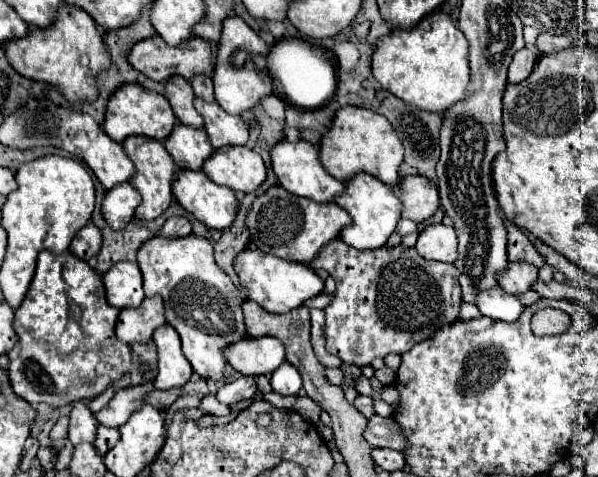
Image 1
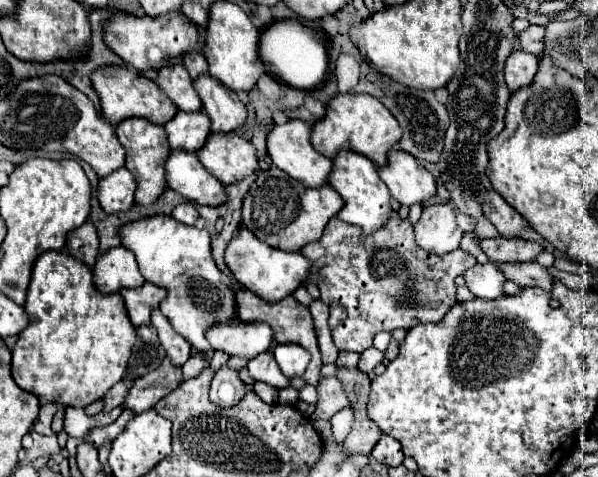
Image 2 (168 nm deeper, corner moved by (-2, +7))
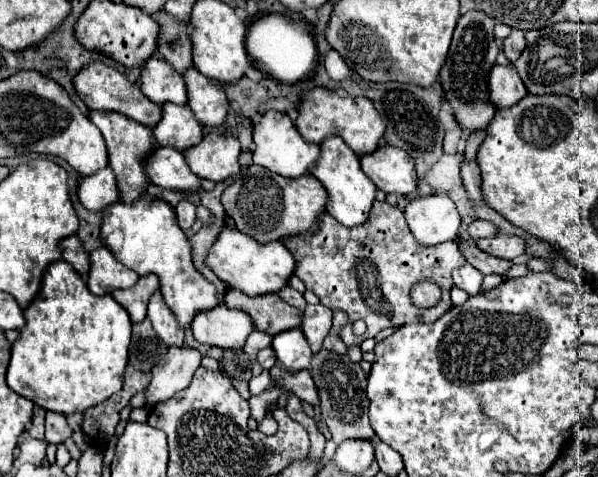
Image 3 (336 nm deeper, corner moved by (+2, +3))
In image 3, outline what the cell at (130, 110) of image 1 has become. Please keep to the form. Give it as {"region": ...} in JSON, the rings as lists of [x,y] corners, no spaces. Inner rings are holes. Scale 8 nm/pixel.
{"region":[[[94,61],[84,71],[80,71],[80,75],[74,77],[74,85],[76,85],[80,99],[92,111],[116,111],[116,113],[122,113],[130,119],[136,119],[138,123],[142,123],[146,127],[154,127],[162,119],[162,107],[160,105],[146,99],[144,93],[134,83],[130,83],[128,77],[122,75],[118,69],[108,67],[100,61]]]}

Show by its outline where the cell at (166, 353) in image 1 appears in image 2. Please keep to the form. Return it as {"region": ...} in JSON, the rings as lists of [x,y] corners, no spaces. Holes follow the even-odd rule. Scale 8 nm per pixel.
{"region":[[[154,309],[152,311],[152,325],[158,329],[158,337],[160,337],[160,343],[164,345],[168,357],[172,359],[172,363],[176,365],[184,365],[186,359],[190,357],[190,345],[184,337],[180,337],[170,321],[160,313],[160,309]]]}

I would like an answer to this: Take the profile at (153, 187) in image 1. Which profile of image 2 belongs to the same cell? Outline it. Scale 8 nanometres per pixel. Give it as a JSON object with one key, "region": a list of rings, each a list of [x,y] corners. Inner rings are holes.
{"region":[[[132,117],[132,119],[124,119],[120,121],[120,125],[114,127],[116,129],[116,137],[122,143],[124,151],[126,151],[126,169],[134,175],[136,179],[136,195],[134,201],[138,205],[150,205],[158,199],[158,195],[164,191],[166,187],[166,159],[170,155],[170,145],[164,133],[164,127],[150,123],[148,119],[142,117]]]}

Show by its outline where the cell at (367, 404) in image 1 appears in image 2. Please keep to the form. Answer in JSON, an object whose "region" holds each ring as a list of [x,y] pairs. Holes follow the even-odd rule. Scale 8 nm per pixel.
{"region":[[[320,377],[316,391],[318,391],[318,403],[310,421],[314,429],[320,433],[320,437],[330,437],[332,435],[330,419],[334,413],[338,413],[348,405],[348,399],[344,397],[342,385],[340,381],[336,381],[336,377]]]}

